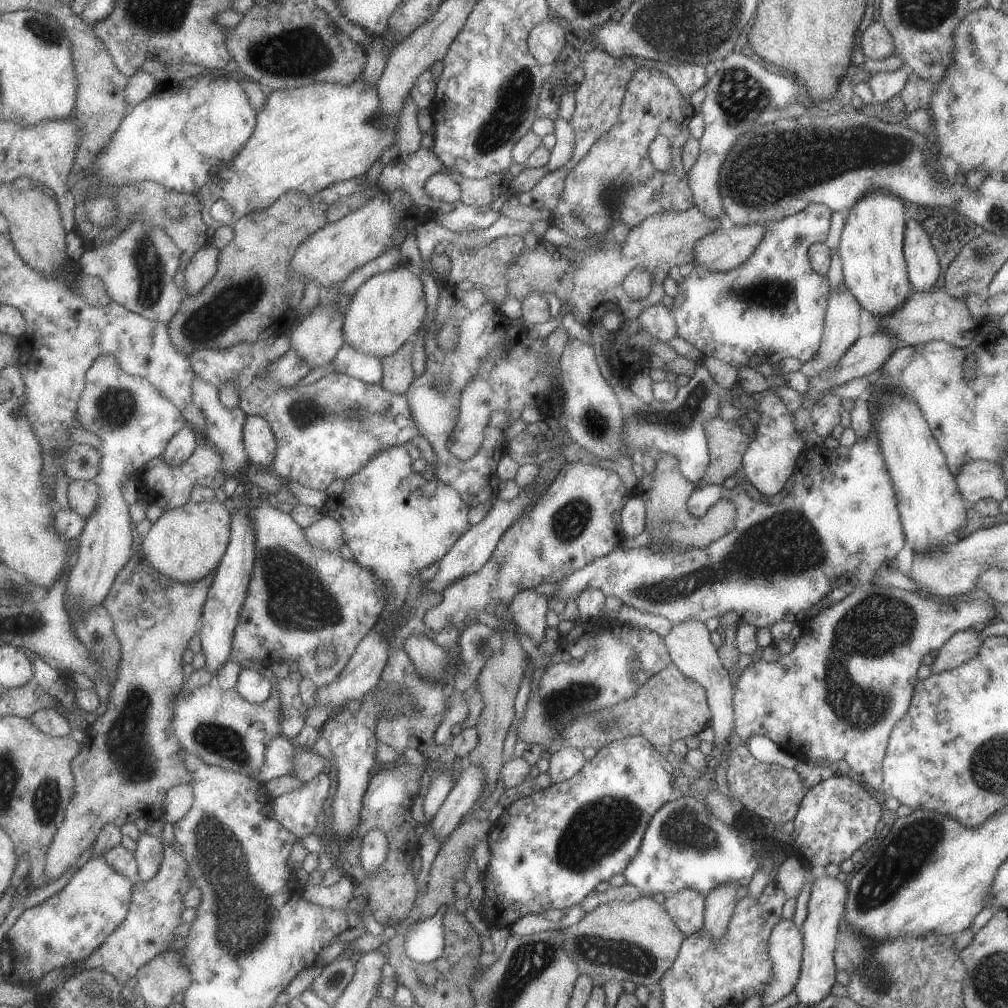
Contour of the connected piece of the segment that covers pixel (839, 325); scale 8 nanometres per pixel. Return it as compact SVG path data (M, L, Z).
M843 282L837 288L829 288L821 344L817 352L807 362L801 363L799 371L809 379L809 376L813 378L819 372L829 370L831 364L837 364L837 360L843 356L847 347L859 338L859 316L861 316L861 306L853 298L851 292L845 288Z

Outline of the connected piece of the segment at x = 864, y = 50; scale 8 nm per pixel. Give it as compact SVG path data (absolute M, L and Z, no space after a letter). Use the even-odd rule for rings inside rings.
M881 20L873 22L863 30L859 44L861 54L872 60L884 60L894 55L893 39Z

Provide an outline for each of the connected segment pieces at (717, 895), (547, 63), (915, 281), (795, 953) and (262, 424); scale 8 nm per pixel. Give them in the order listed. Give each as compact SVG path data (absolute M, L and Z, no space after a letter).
M727 882L713 888L705 895L702 928L711 936L711 940L719 940L727 930L727 924L736 906L737 888L738 885L735 882Z
M550 18L539 22L529 34L529 52L535 55L535 60L542 64L544 69L552 67L559 54L567 44L567 24L560 20L553 22Z
M910 215L905 218L903 256L911 290L927 292L937 288L941 279L938 256L931 246L927 232Z
M781 919L767 941L771 958L771 980L760 996L762 1006L769 1006L794 989L802 959L802 932L792 920Z
M247 415L244 440L251 466L272 471L279 446L271 424L262 416Z

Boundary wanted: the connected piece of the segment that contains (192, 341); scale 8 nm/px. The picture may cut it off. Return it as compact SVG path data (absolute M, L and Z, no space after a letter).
M291 190L273 206L238 220L232 226L234 238L221 251L215 278L197 294L186 295L181 310L168 324L173 344L191 356L198 350L225 350L243 342L267 340L292 329L307 278L291 276L291 260L311 235L328 225L329 208L320 192L307 196Z

